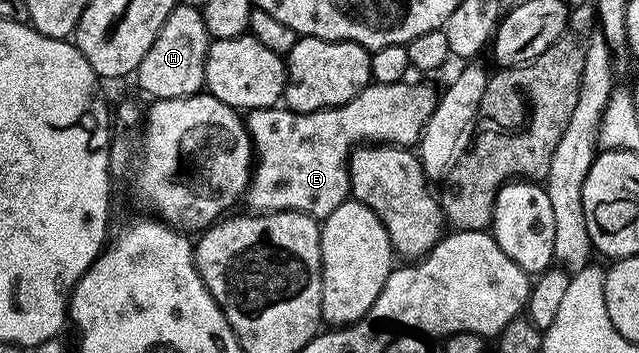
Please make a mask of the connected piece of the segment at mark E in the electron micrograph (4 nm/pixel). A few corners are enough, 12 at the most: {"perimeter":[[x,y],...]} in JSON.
{"perimeter":[[429,84],[318,112],[251,108],[254,213],[324,218],[355,146],[416,145]]}

